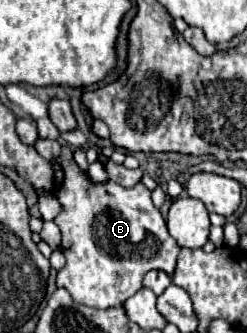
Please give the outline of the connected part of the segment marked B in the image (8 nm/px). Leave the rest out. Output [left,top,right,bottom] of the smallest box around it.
[53,148,177,308]

